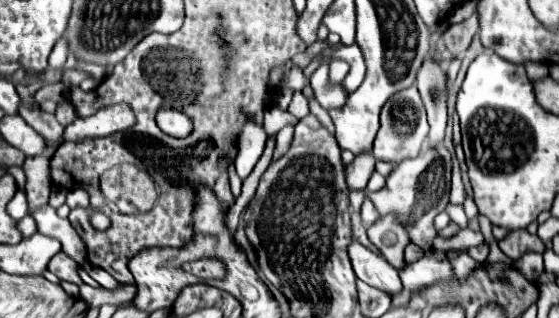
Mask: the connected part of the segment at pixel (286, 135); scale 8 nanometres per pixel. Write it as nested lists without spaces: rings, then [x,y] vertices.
[[[286,125],[284,129],[278,131],[278,135],[276,135],[274,159],[278,159],[282,153],[286,153],[286,149],[290,147],[290,141],[292,141],[292,133],[294,133],[294,125]]]

